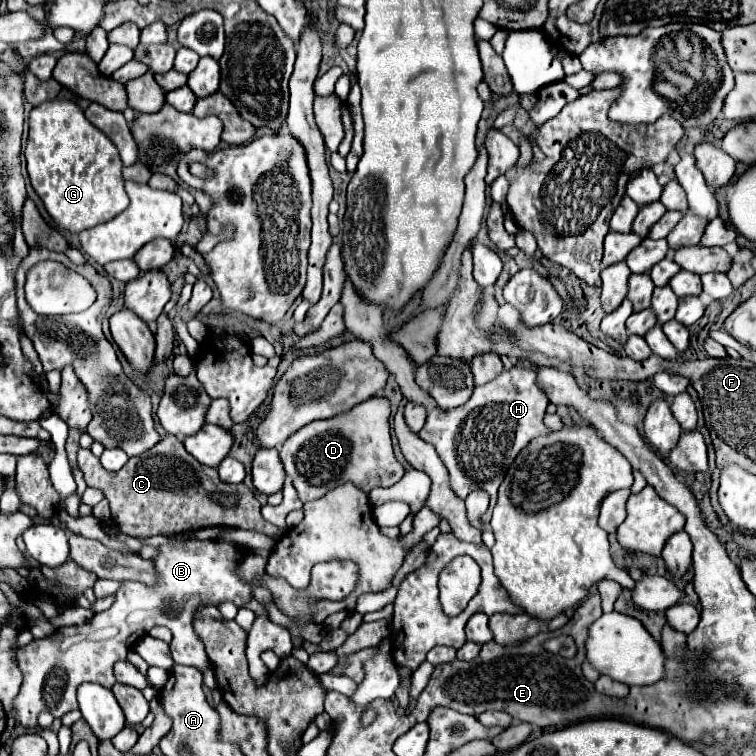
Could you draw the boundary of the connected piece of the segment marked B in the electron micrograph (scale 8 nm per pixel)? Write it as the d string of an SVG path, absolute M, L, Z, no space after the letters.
M187 540L159 546L159 554L151 560L159 574L153 586L123 580L109 610L95 614L87 624L57 628L51 636L33 640L17 650L23 684L13 702L15 710L11 710L9 716L21 722L25 730L33 732L41 710L49 708L55 718L77 710L77 686L83 682L97 682L111 688L115 684L113 664L125 660L127 650L153 626L165 626L171 630L171 654L177 664L195 666L199 670L205 668L209 658L193 630L195 612L199 606L219 606L221 602L233 602L237 608L243 608L251 600L251 582L237 576L237 568L245 556L247 548L223 544L219 540Z

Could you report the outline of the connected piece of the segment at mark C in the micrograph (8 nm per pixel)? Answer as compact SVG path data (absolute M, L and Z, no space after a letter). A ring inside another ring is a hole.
M165 436L151 450L137 458L129 458L119 472L107 472L93 452L79 450L77 464L91 488L99 488L111 504L113 520L127 536L179 534L207 526L231 526L257 530L267 536L281 538L283 528L263 520L261 504L245 484L227 484L215 468L199 464L175 436Z

